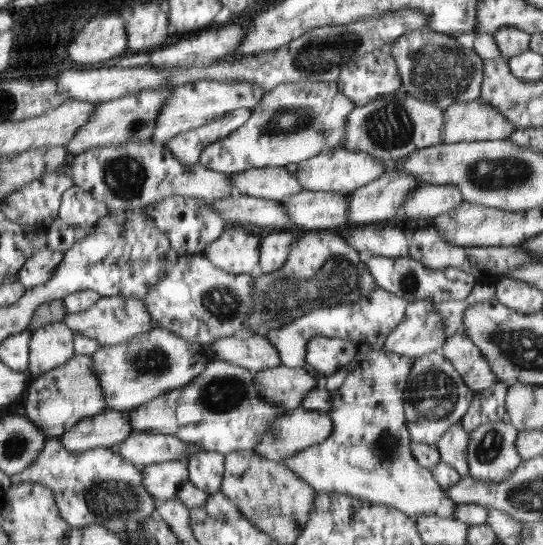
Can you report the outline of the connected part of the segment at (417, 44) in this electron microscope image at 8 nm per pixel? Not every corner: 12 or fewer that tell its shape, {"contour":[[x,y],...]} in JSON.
{"contour":[[426,26],[389,48],[402,91],[444,111],[476,100],[484,64]]}

